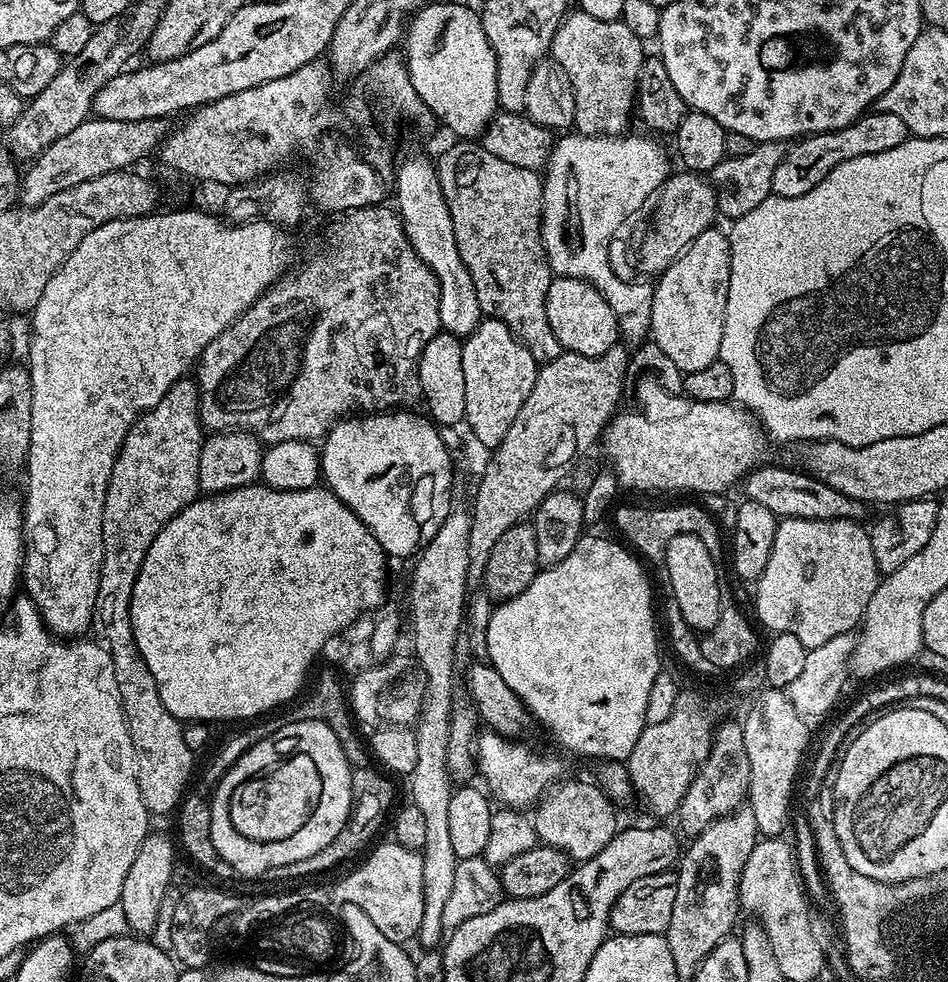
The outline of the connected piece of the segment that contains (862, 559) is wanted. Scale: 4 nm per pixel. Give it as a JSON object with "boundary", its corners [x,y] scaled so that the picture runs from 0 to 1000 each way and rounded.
{"boundary":[[[823,530],[819,536],[816,554],[812,556],[808,580],[804,580],[802,588],[795,592],[796,630],[802,630],[811,640],[811,645],[838,646],[838,650],[842,650],[842,654],[851,660],[862,660],[867,658],[867,654],[876,654],[876,650],[898,645],[910,632],[914,617],[918,617],[918,609],[922,609],[922,601],[930,590],[922,572],[920,547],[911,536],[902,530]]]}

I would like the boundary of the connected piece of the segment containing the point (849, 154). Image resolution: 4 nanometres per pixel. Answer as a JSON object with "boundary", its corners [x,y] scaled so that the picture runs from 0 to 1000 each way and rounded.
{"boundary":[[[917,113],[897,128],[885,130],[879,134],[862,134],[860,138],[841,142],[828,154],[825,165],[821,165],[821,173],[816,173],[814,199],[825,202],[842,202],[849,199],[850,193],[859,193],[880,169],[888,169],[888,165],[897,165],[897,161],[925,159],[930,153],[943,153],[943,149],[951,149],[951,145],[960,142],[956,124],[947,120],[947,116]]]}

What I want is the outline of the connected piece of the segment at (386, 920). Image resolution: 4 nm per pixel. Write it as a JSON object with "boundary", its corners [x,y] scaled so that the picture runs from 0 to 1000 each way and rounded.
{"boundary":[[[417,857],[400,859],[379,877],[381,880],[376,885],[366,889],[367,900],[358,904],[353,911],[362,920],[379,923],[391,935],[395,943],[399,943],[399,947],[411,955],[411,959],[426,963],[429,957],[435,959],[440,956],[445,941],[447,874],[438,864],[429,864]]]}

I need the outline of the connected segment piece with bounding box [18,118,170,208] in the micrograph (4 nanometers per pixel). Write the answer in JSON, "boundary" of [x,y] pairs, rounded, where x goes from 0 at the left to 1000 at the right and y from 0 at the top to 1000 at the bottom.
{"boundary":[[[94,120],[88,122],[74,136],[65,136],[52,151],[46,152],[28,168],[24,176],[19,204],[24,211],[35,212],[49,202],[57,202],[65,193],[74,193],[92,183],[103,181],[108,177],[126,175],[143,169],[147,163],[164,156],[173,146],[173,140],[179,133],[176,121],[150,120],[149,122],[107,122]]]}

